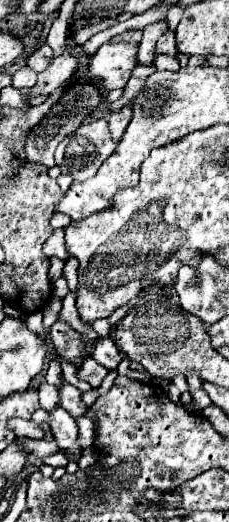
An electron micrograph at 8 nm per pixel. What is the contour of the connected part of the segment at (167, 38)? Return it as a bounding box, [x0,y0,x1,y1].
[157,28,175,54]

